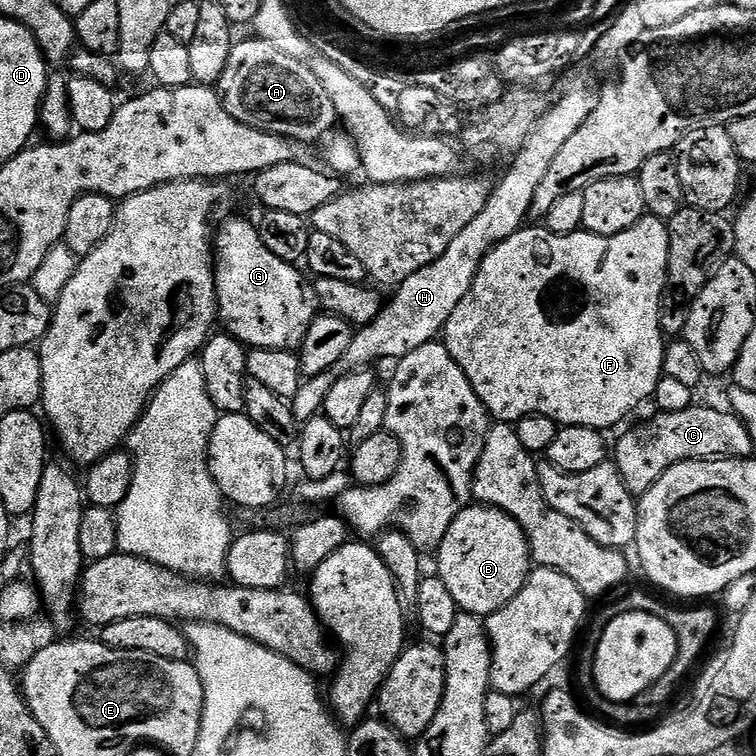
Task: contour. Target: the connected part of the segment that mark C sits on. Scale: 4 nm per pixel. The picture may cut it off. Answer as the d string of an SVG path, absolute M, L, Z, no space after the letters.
M695 406L677 412L657 411L653 420L632 428L620 441L614 444L614 463L626 490L639 498L645 496L670 470L670 466L683 460L714 460L717 458L748 458L753 455L750 430L733 412L697 408Z

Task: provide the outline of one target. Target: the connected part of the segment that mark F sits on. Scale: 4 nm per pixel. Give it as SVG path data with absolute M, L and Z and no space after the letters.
M645 214L637 224L630 226L630 230L622 230L622 234L613 236L599 236L583 230L559 236L543 226L525 226L506 238L497 248L493 248L490 254L486 254L474 278L474 286L470 286L470 294L466 294L466 298L458 302L458 310L450 314L442 333L442 342L454 362L462 366L470 386L474 386L474 394L478 394L478 398L484 403L489 417L496 422L515 425L516 421L530 414L546 414L546 418L554 418L558 426L569 424L609 430L615 424L622 423L643 400L651 401L656 395L658 382L664 375L666 339L660 333L660 299L668 284L669 250L667 223L656 216Z

